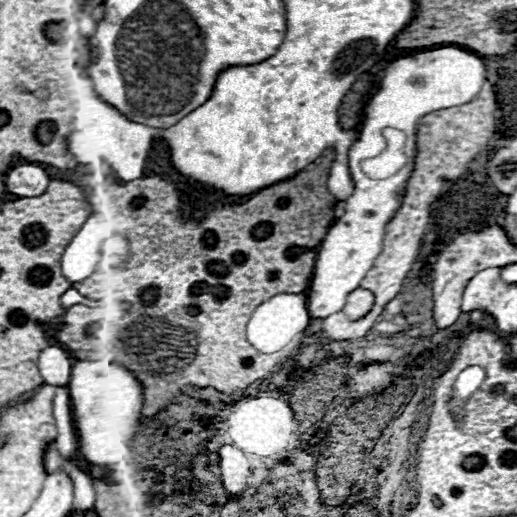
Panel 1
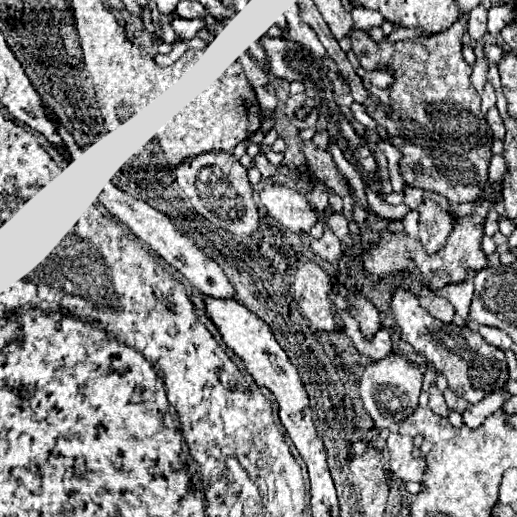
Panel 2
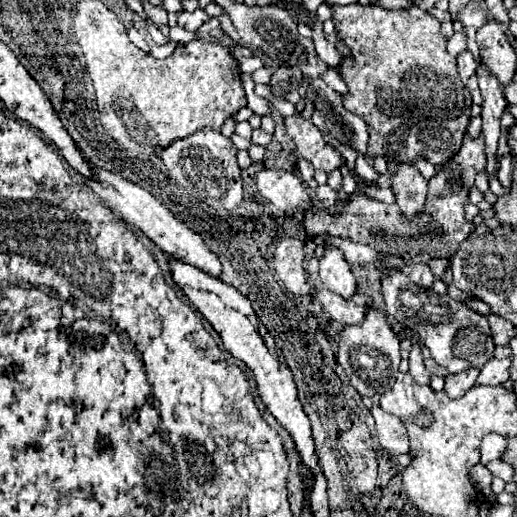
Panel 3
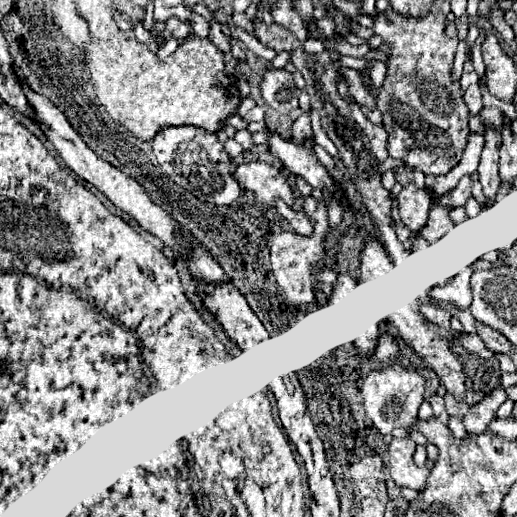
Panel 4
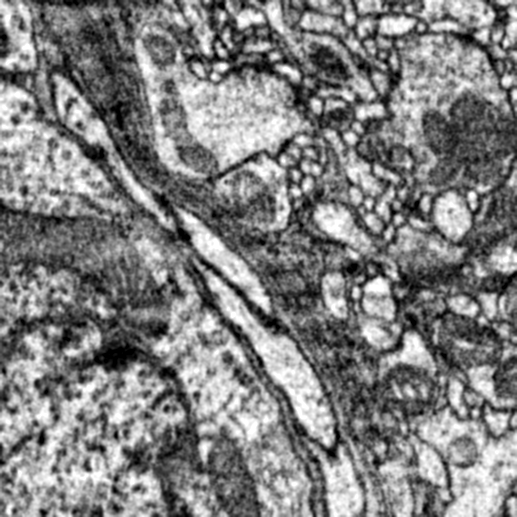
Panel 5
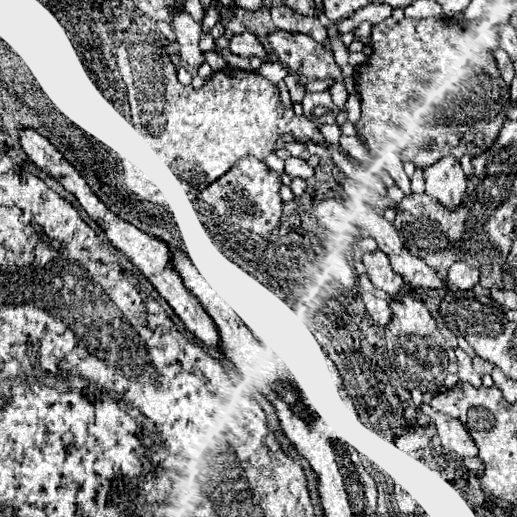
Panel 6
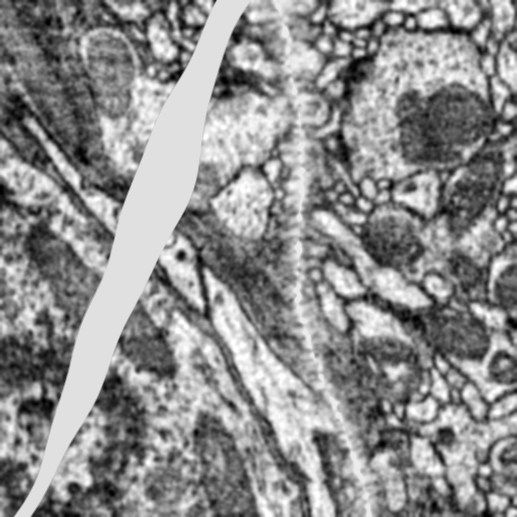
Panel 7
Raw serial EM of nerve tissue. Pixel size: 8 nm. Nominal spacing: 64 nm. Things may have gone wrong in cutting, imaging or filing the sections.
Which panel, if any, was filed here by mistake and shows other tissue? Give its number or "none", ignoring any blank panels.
1

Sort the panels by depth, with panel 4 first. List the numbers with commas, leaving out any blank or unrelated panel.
4, 2, 3, 5, 6, 7

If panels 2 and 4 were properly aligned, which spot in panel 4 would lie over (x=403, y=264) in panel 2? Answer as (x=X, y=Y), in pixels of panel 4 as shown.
(x=382, y=238)

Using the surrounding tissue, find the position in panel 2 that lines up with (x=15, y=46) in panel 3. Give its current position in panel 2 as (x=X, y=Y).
(x=21, y=55)

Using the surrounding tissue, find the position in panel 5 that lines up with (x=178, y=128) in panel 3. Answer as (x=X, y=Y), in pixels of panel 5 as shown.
(x=229, y=151)

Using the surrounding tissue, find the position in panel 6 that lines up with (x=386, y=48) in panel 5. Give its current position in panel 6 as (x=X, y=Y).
(x=360, y=38)

